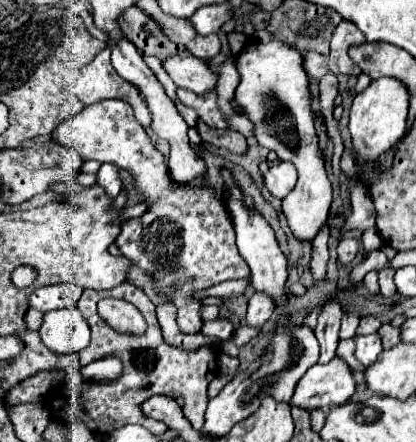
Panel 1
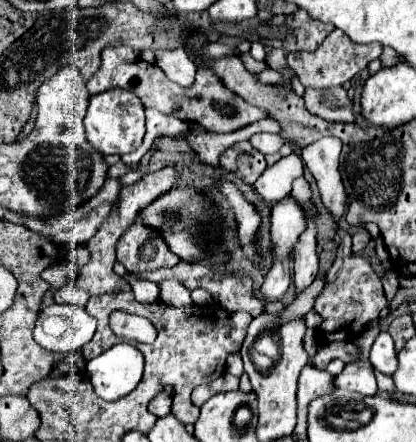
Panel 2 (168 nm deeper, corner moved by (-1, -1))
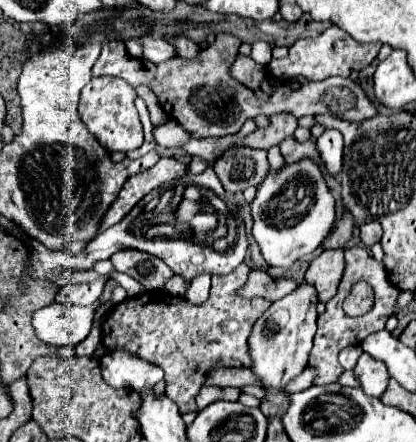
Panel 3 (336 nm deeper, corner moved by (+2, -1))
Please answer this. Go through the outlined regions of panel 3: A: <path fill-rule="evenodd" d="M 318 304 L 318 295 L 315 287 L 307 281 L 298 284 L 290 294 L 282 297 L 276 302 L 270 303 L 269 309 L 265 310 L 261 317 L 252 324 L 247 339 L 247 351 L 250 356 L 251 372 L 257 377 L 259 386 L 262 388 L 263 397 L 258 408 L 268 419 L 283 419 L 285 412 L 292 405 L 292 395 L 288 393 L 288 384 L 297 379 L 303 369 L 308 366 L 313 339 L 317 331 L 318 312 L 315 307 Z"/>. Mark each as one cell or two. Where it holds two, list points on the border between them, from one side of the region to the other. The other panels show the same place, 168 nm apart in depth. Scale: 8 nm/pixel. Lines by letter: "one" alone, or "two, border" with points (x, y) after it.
A: one

